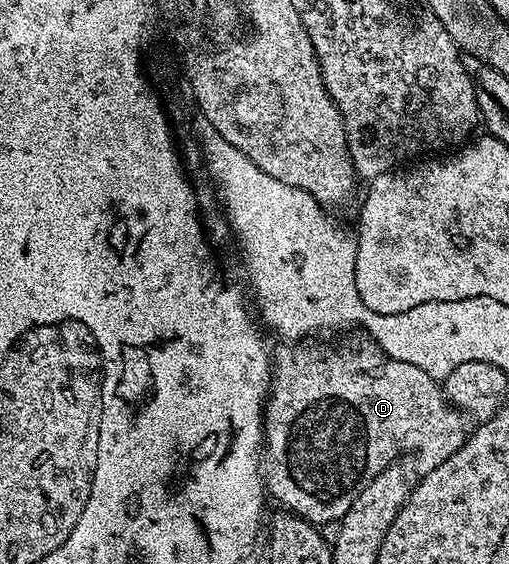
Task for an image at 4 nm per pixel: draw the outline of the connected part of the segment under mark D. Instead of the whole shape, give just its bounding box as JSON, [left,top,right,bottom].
[261,332,467,524]

